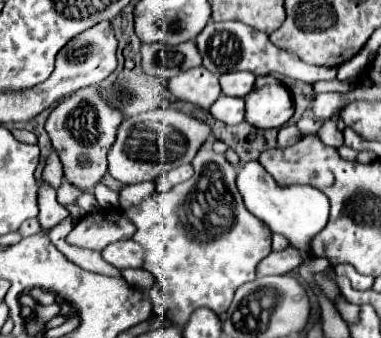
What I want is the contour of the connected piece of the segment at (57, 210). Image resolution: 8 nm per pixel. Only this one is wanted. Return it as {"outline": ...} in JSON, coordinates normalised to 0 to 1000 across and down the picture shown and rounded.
{"outline":[[[100,527],[100,550],[105,550],[105,574],[100,574],[100,651],[110,663],[110,675],[136,675],[152,657],[163,657],[168,645],[184,639],[184,627],[168,609],[152,609],[147,598],[147,556],[136,556],[131,544],[121,544],[110,527]]]}

